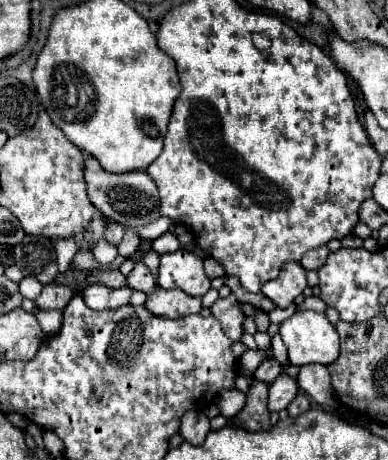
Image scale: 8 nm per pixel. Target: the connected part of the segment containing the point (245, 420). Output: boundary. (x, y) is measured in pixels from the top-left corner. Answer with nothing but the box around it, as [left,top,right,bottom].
[228,380,270,432]

